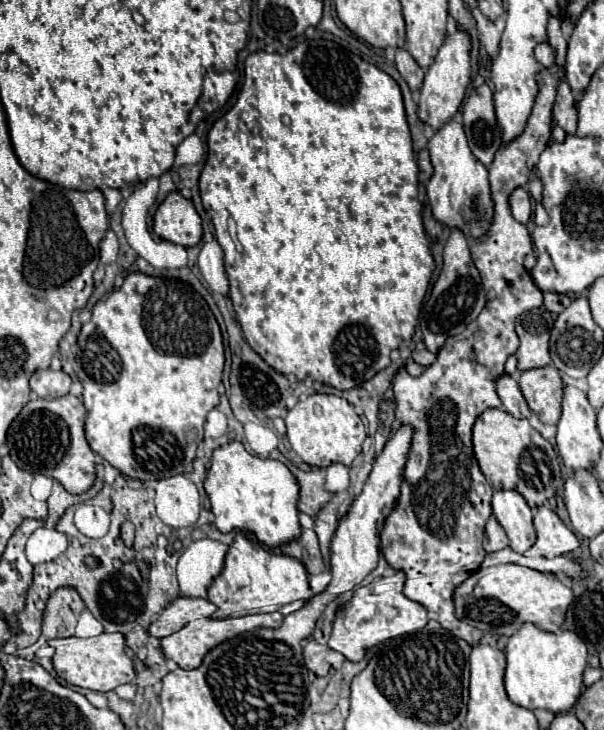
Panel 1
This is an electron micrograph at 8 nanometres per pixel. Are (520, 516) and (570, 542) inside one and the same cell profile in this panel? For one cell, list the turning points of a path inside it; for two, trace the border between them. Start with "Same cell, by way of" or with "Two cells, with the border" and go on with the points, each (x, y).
Two cells, with the border (524, 554), (530, 547), (532, 547), (532, 545), (534, 545), (537, 539), (536, 530), (533, 524), (532, 511)

